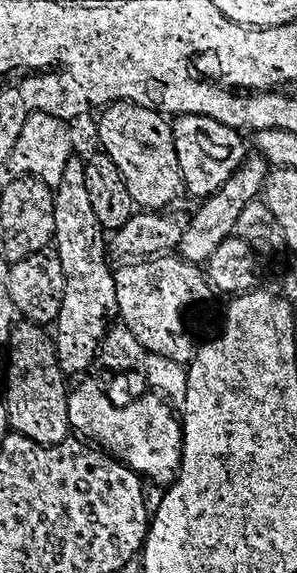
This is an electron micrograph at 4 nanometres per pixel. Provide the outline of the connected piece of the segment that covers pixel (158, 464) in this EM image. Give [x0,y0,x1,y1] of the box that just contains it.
[66,380,182,484]

